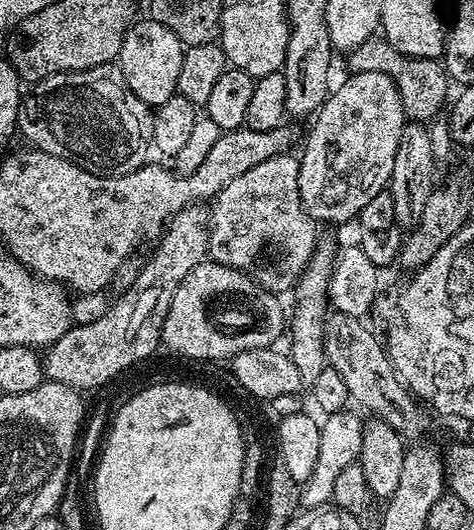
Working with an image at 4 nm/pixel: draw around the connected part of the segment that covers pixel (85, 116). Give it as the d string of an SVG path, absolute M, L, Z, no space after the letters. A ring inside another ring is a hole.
M118 63L93 66L89 70L62 72L38 81L31 93L22 97L19 106L18 131L28 140L32 149L65 158L81 170L98 176L120 176L142 168L148 163L147 148L152 147L151 135L155 117L152 109L125 82Z

